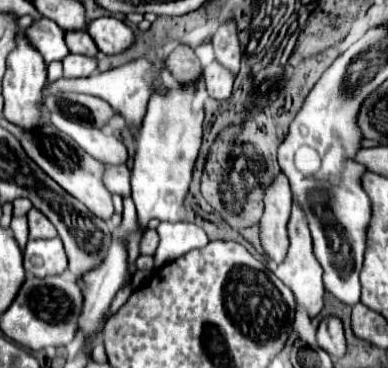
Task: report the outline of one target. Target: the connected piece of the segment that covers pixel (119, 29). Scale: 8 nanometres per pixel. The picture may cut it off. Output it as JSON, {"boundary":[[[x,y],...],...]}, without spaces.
{"boundary":[[[99,17],[87,23],[87,33],[105,55],[125,51],[133,43],[133,31],[115,17]]]}

